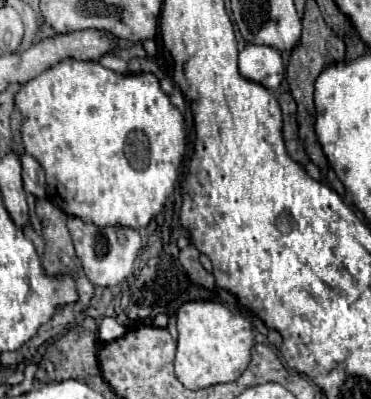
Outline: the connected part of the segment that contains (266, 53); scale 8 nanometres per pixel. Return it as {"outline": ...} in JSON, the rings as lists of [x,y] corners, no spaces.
{"outline":[[[246,44],[246,48],[240,52],[240,64],[238,66],[240,66],[240,74],[244,78],[262,84],[268,90],[278,88],[282,78],[284,78],[282,56],[272,46]]]}

